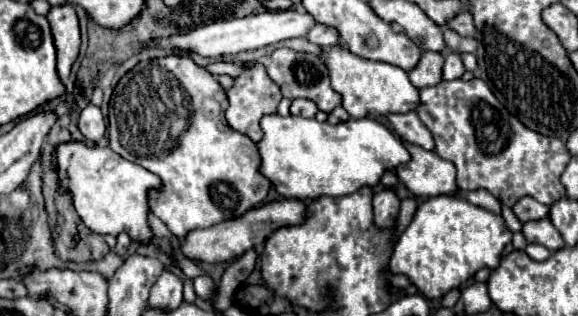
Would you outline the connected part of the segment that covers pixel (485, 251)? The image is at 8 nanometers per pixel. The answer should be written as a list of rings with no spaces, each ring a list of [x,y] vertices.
[[[438,195],[418,207],[414,221],[398,237],[388,267],[392,273],[406,275],[428,299],[438,299],[472,279],[478,269],[496,269],[500,265],[500,253],[510,239],[512,233],[506,229],[502,217],[462,197]]]

